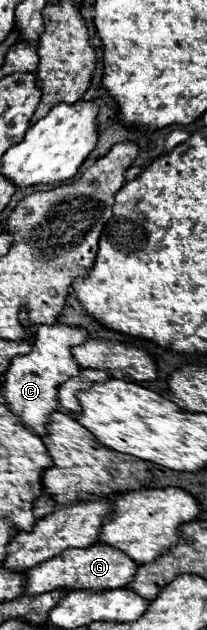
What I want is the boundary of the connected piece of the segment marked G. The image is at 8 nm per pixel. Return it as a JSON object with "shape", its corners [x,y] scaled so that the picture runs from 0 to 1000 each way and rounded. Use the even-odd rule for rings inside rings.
{"shape":[[[459,860],[440,867],[420,867],[411,873],[391,870],[333,870],[314,876],[295,876],[266,886],[237,886],[179,898],[159,898],[150,905],[130,905],[130,930],[121,930],[121,943],[198,943],[198,940],[237,940],[237,937],[275,937],[275,933],[314,933],[314,937],[517,937],[517,933],[594,933],[614,930],[643,914],[662,908],[662,892],[623,889],[585,873],[498,863],[498,860]]]}

